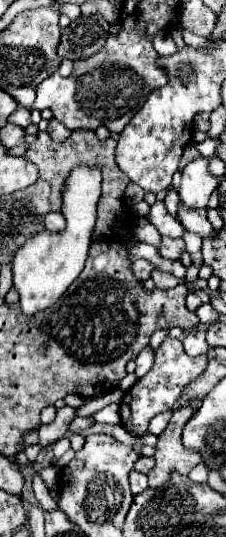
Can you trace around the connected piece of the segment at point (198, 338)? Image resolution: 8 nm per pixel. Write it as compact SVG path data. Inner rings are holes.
M193 329L183 337L183 347L185 347L187 355L203 355L203 353L207 353L209 345L205 341L205 333L207 333L205 329Z

